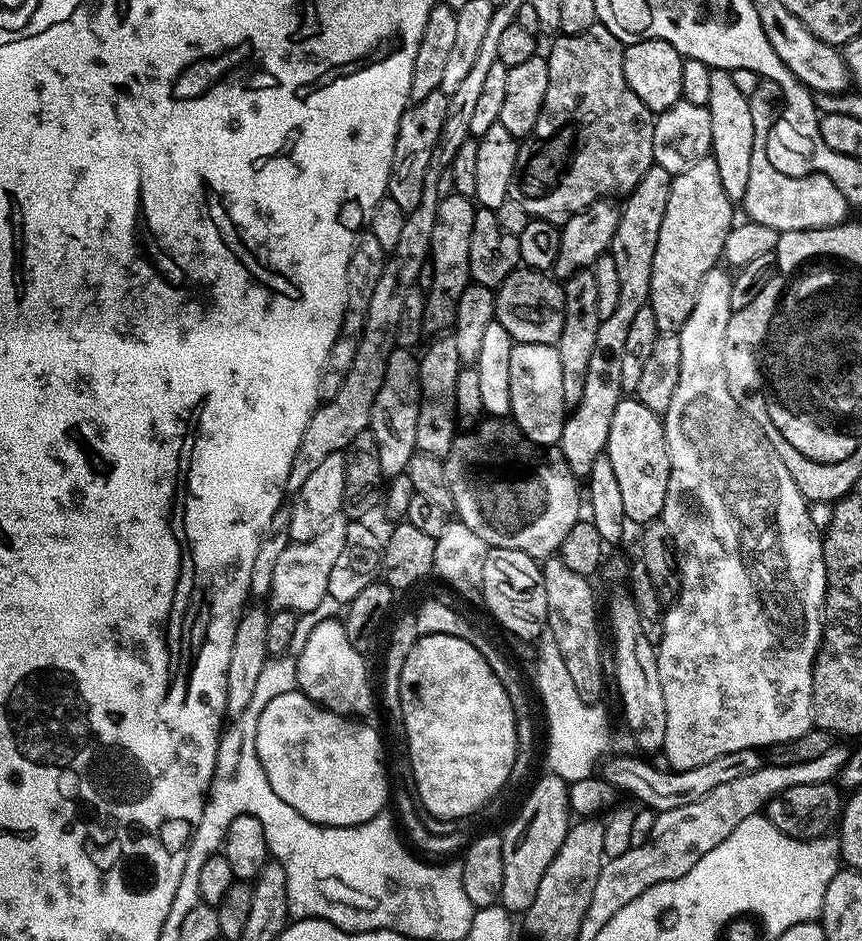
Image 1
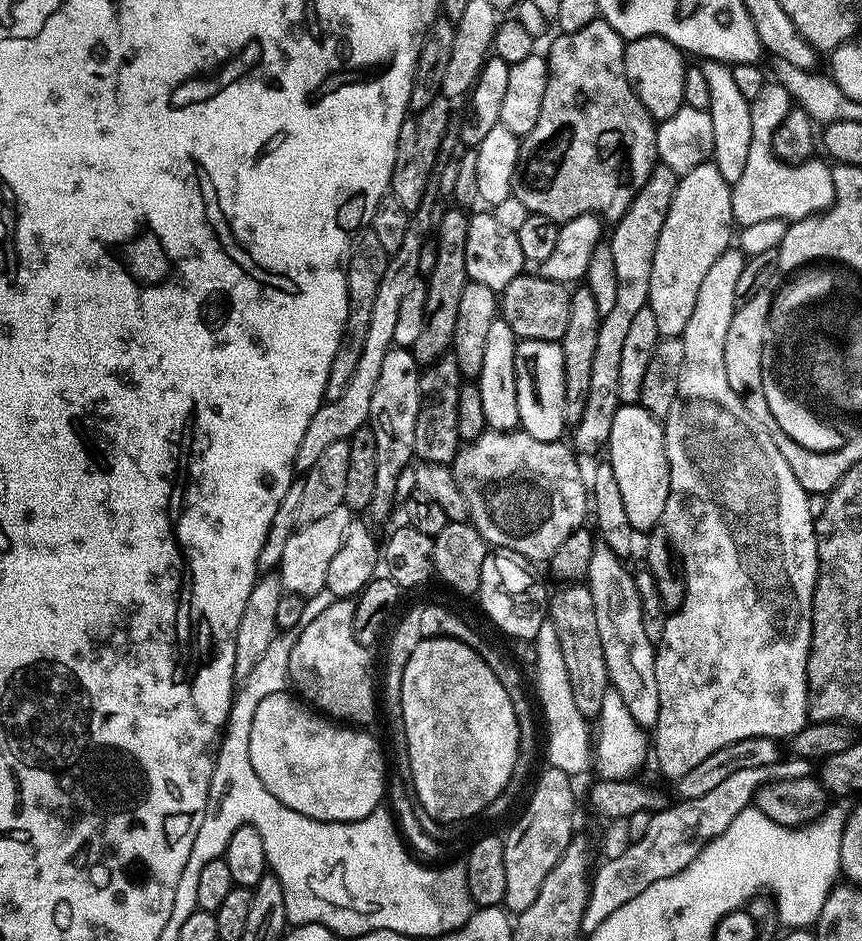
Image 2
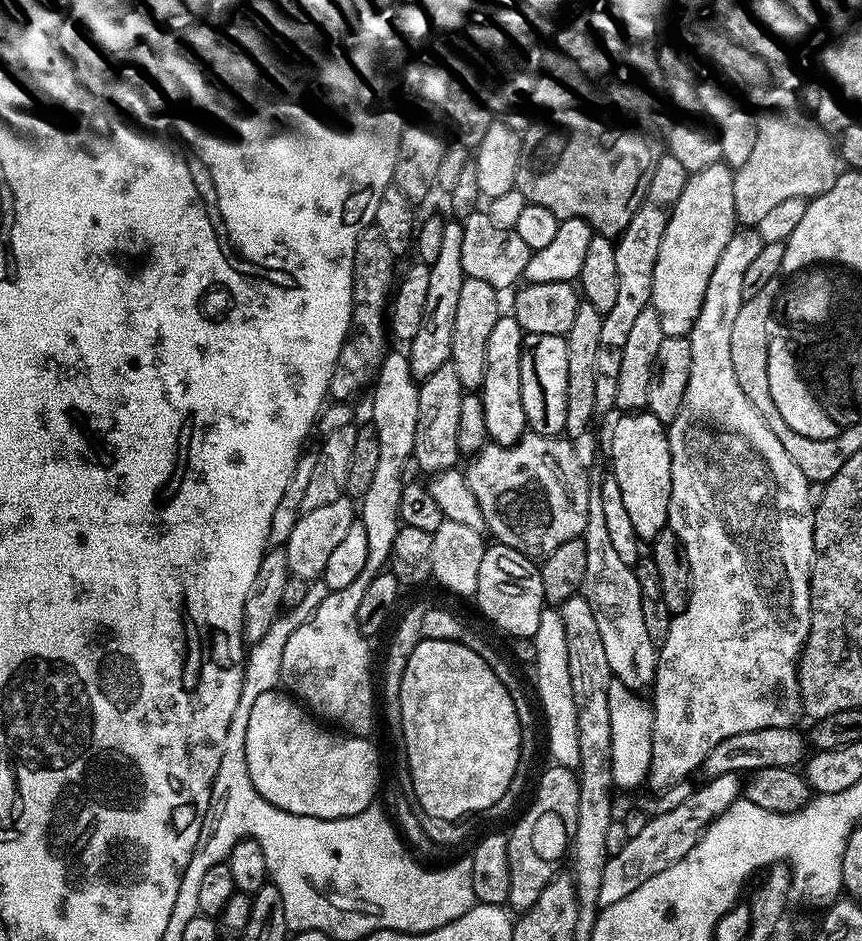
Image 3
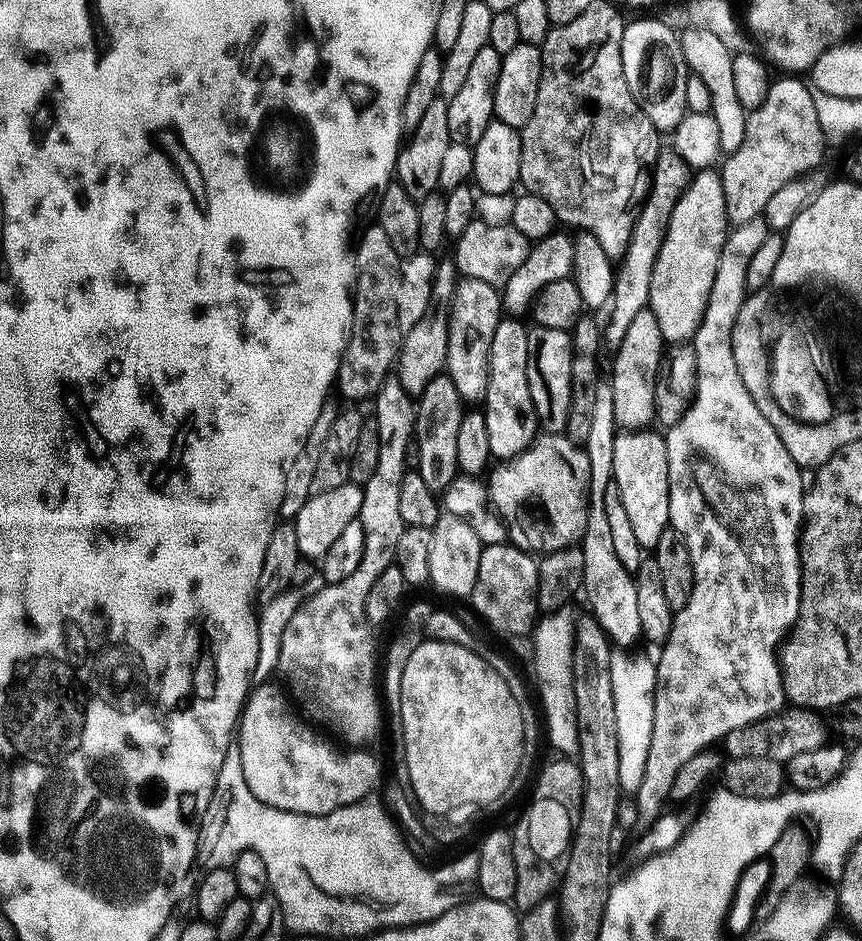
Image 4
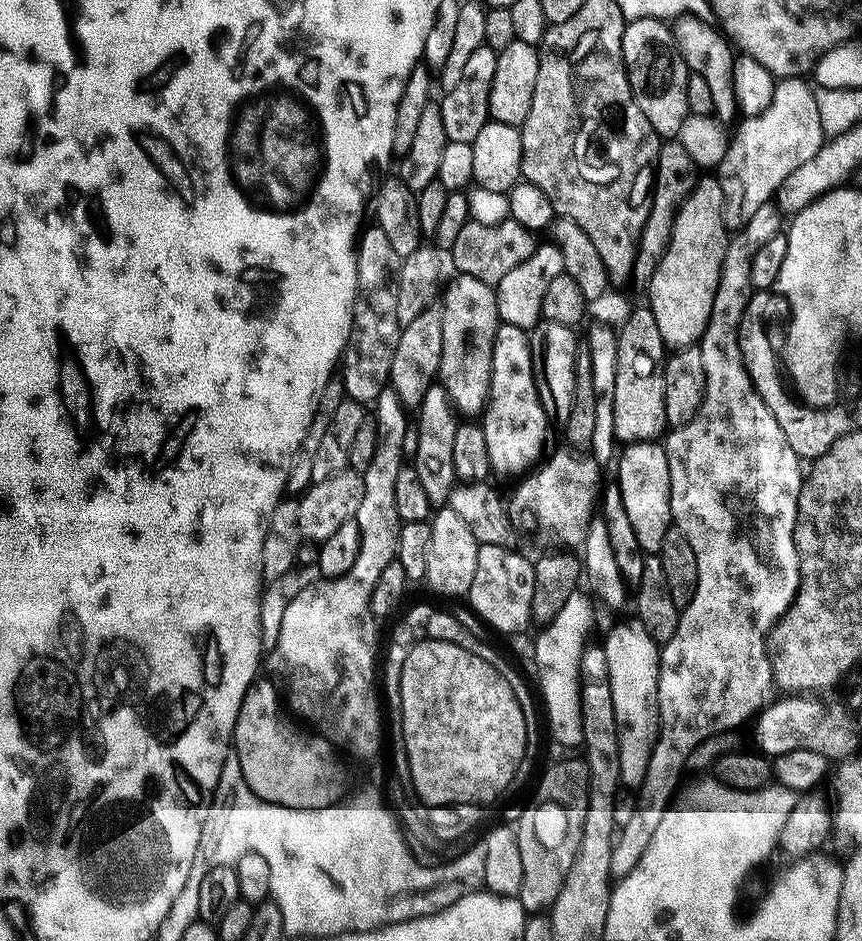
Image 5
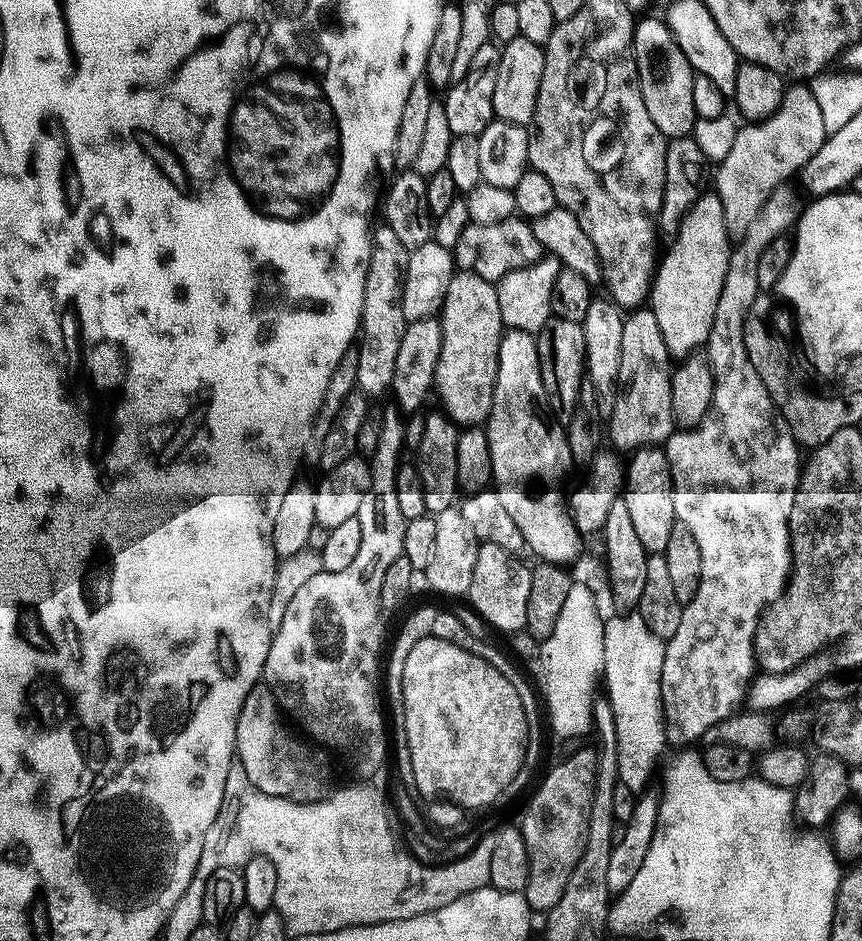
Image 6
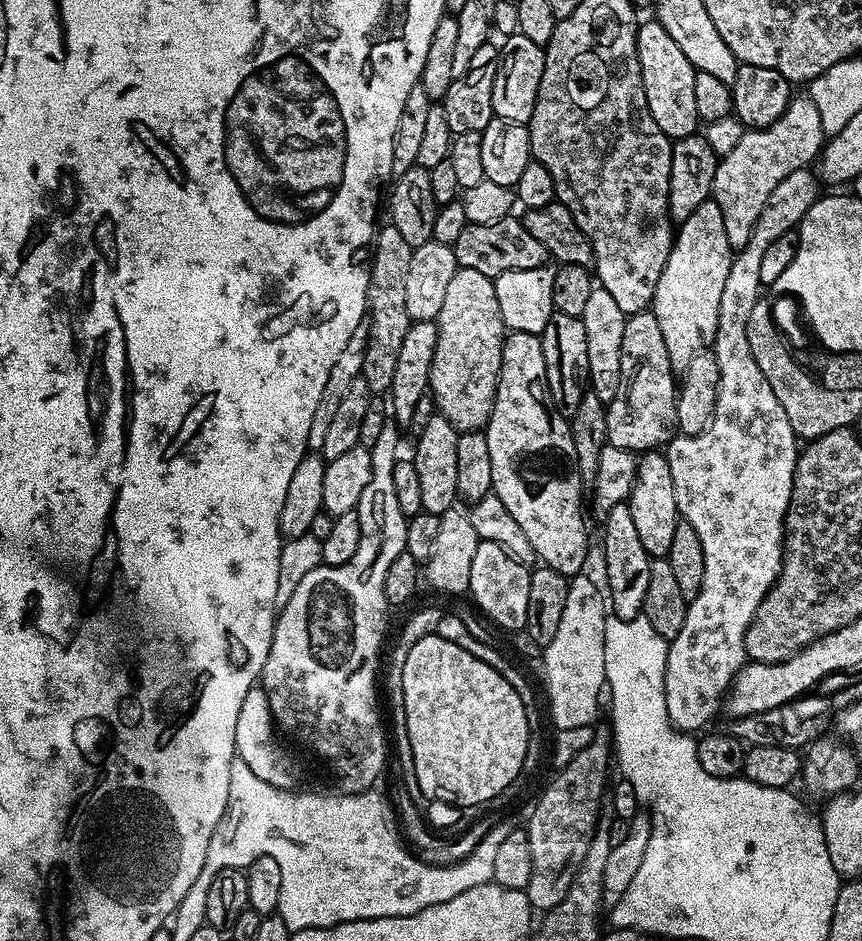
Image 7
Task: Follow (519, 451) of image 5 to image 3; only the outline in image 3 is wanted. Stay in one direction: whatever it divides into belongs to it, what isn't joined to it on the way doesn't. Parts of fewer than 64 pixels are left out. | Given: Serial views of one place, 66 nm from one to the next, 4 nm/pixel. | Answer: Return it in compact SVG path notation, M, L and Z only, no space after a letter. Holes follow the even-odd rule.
M501 314L490 330L490 342L486 342L486 374L482 391L482 406L486 410L486 430L493 444L517 444L526 435L528 419L522 410L522 370L520 355L526 333L520 329L511 314Z

